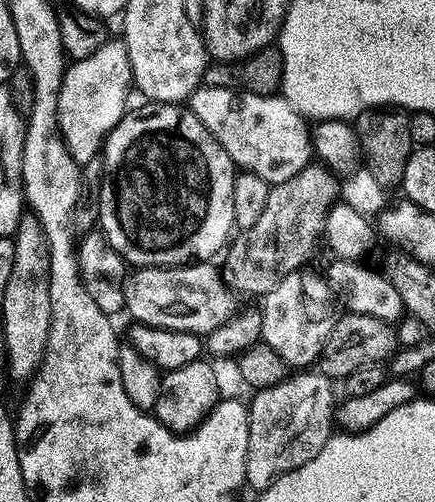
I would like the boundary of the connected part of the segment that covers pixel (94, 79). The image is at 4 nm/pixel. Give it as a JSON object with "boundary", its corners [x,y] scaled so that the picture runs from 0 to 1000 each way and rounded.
{"boundary":[[[278,78],[241,82],[237,94],[218,102],[218,110],[168,122],[152,135],[131,215],[131,243],[138,271],[179,329],[191,333],[202,321],[225,319],[251,263],[292,223],[299,207],[297,177],[301,185],[306,175],[301,118]]]}

